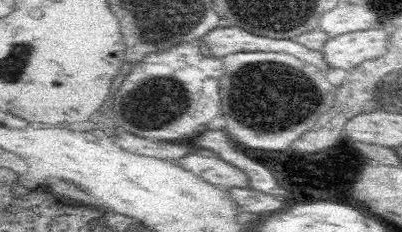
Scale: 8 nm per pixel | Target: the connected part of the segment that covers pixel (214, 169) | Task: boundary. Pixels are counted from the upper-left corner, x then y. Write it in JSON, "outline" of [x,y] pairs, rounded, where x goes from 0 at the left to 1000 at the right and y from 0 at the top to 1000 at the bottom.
{"outline":[[[458,664],[440,707],[495,759],[515,793],[562,806],[609,806],[612,759],[572,707],[525,664]]]}

